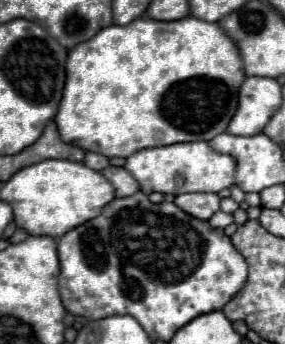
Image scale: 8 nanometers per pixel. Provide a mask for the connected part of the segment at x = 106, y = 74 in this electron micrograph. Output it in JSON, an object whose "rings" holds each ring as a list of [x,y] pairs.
{"rings":[[[193,16],[173,22],[137,18],[125,26],[111,24],[85,44],[77,44],[77,48],[69,50],[65,88],[53,120],[61,140],[67,144],[107,158],[127,158],[143,148],[211,140],[225,132],[237,110],[237,88],[241,80],[245,80],[245,72],[239,52],[219,24],[209,24]]]}

